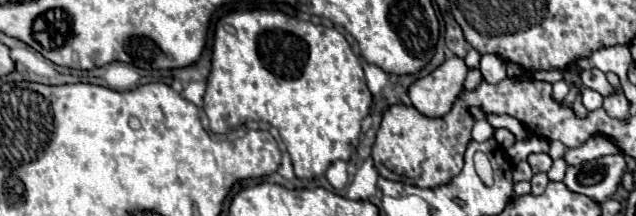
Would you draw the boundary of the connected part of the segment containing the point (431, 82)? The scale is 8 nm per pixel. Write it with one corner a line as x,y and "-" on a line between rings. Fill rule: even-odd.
445,59
445,63
429,77
423,77
409,87
409,99
413,107
425,117
447,115
463,91
467,71
469,69
463,59

